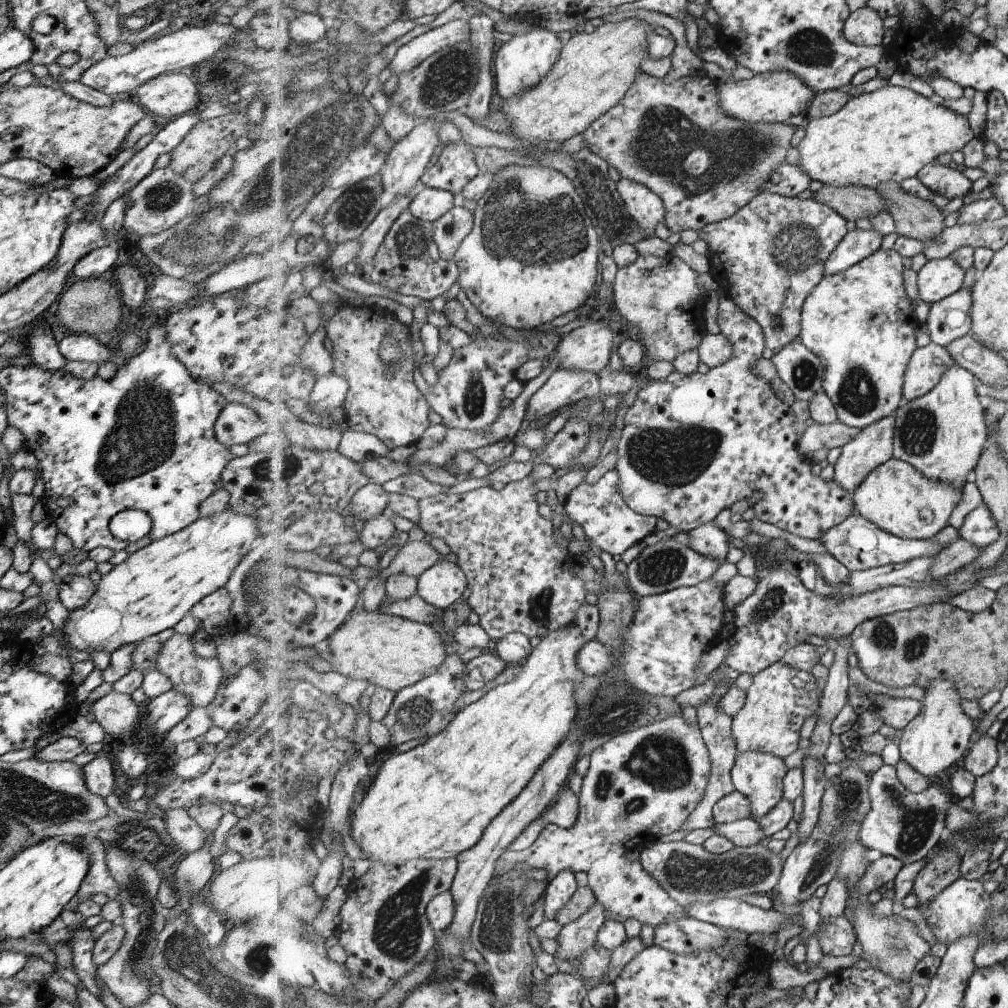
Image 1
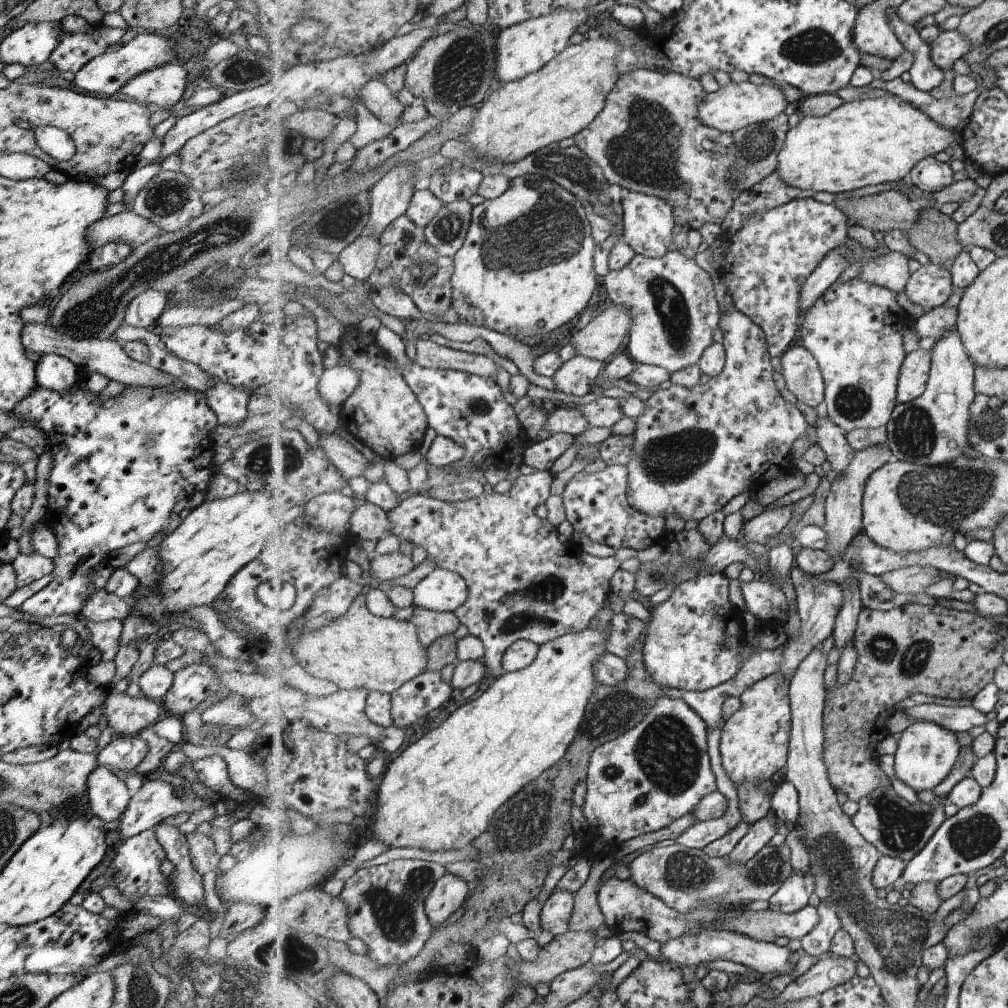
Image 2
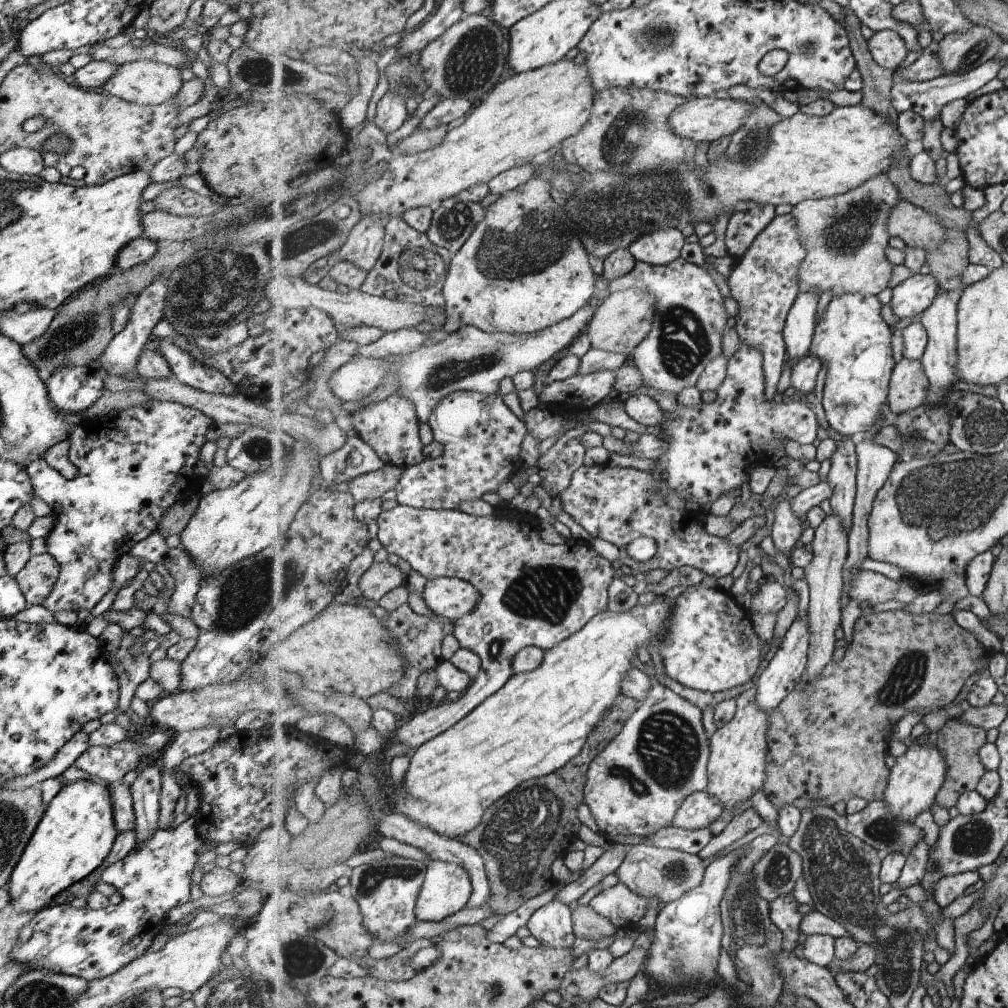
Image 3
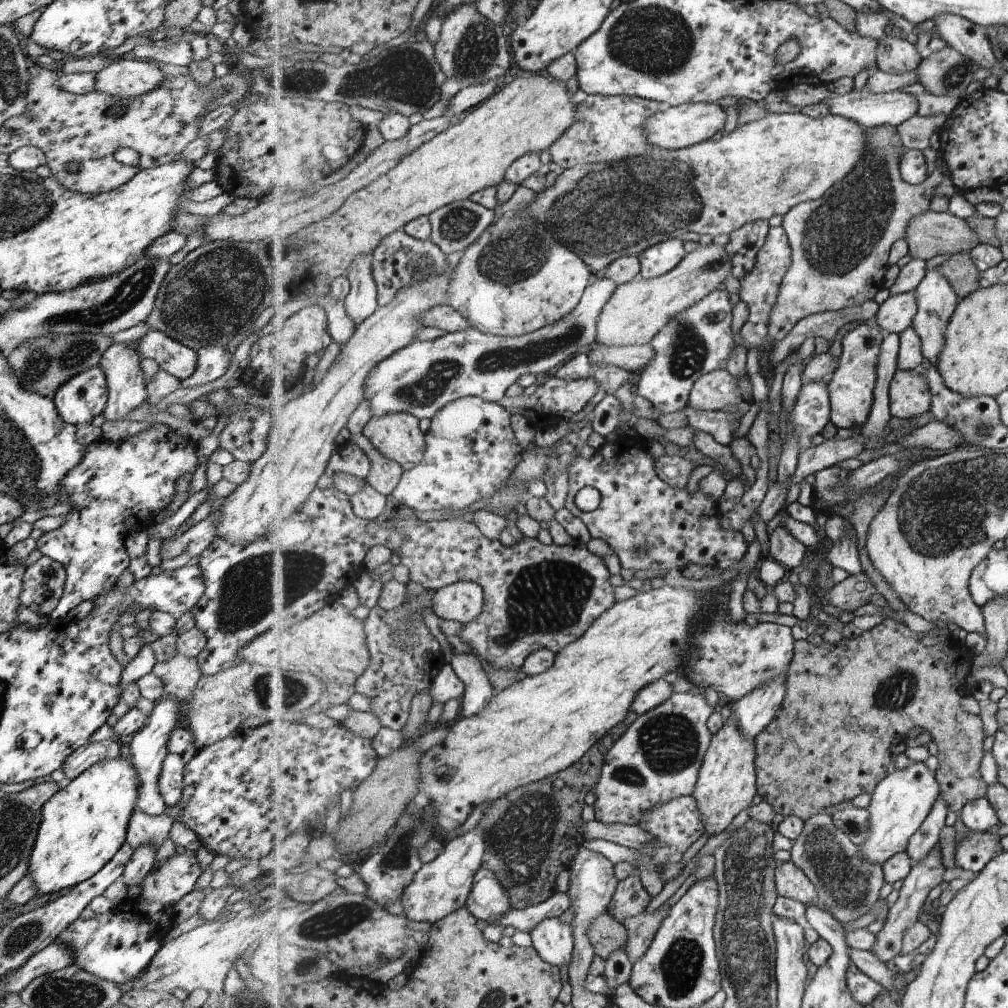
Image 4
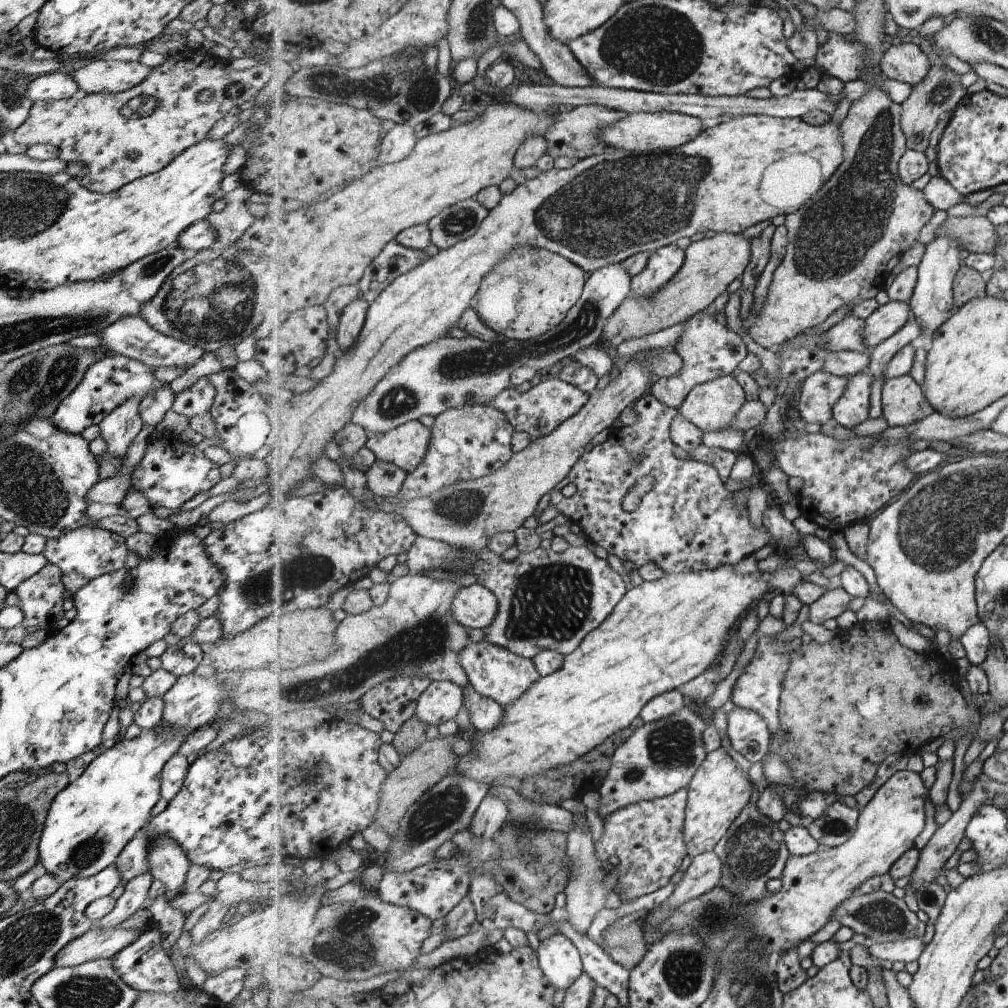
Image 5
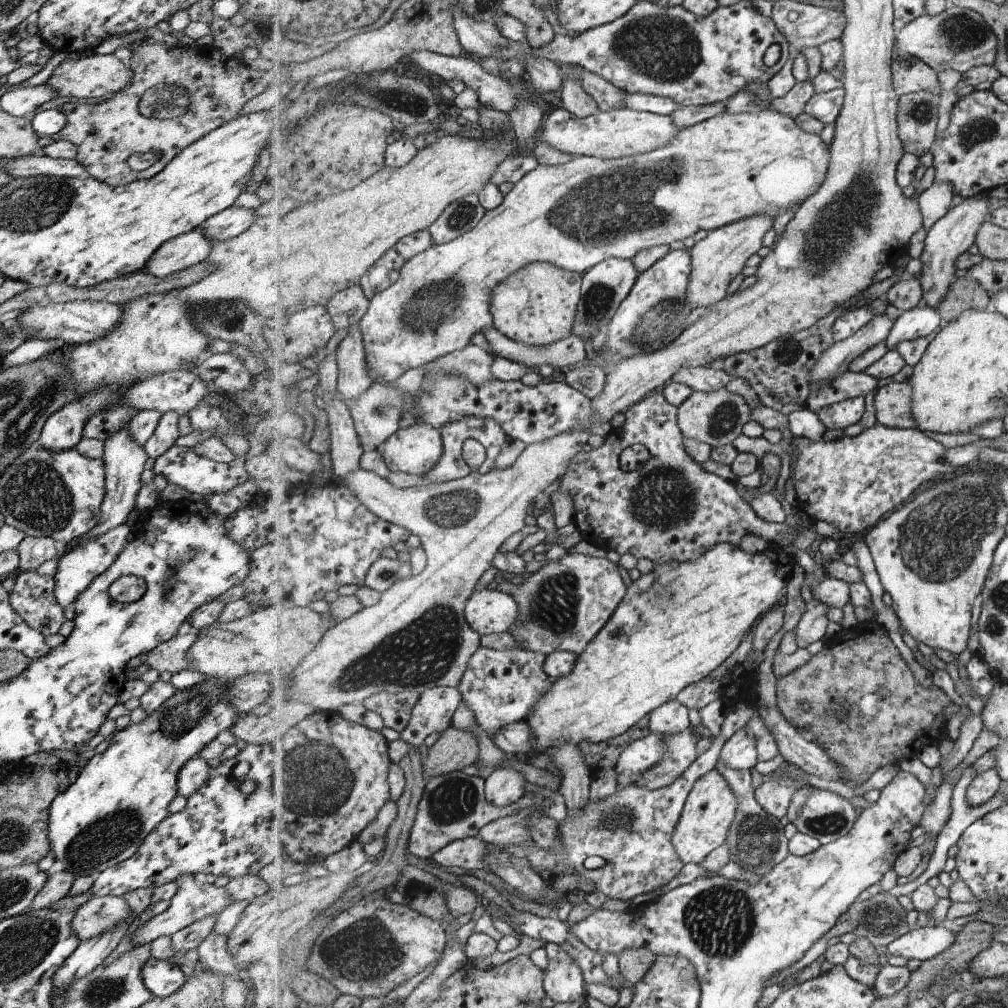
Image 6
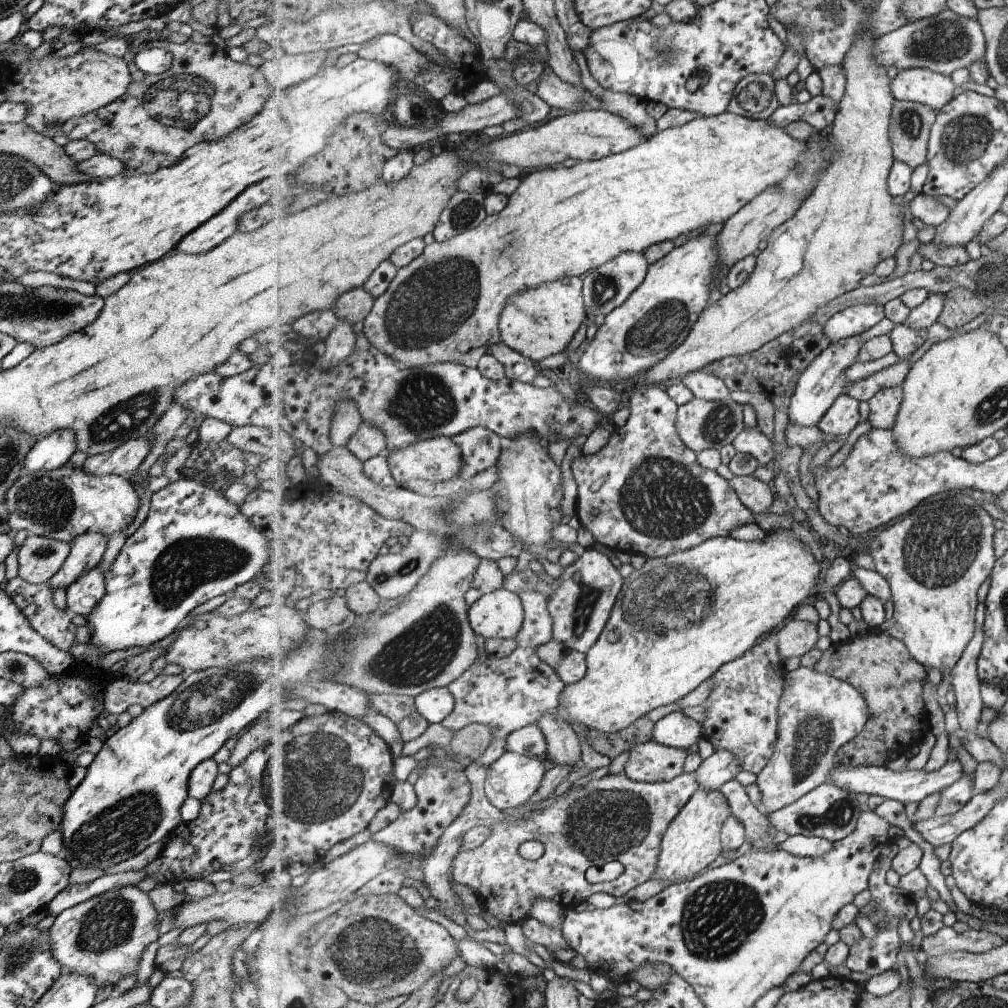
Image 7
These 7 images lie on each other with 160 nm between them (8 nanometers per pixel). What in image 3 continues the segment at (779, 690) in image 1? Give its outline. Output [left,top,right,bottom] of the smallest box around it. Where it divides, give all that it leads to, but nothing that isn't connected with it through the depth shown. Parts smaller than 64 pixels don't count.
[706,687,771,810]

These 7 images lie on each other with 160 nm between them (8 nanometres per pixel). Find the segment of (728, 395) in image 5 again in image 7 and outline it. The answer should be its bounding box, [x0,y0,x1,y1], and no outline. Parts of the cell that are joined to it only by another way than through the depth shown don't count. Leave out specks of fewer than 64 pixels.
[677,396,745,454]

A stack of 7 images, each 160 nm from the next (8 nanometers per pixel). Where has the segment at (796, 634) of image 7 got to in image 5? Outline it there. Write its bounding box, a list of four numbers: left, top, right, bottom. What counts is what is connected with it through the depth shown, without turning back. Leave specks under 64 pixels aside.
[806,587,853,625]

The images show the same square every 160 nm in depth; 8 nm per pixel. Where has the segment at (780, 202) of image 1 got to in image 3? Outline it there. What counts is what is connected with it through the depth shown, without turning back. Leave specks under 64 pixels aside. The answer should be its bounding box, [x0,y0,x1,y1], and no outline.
[729,213,807,400]

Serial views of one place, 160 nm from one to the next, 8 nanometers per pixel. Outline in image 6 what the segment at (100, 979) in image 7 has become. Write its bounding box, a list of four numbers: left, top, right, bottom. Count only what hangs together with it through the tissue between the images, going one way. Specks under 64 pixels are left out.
[71,897,133,942]

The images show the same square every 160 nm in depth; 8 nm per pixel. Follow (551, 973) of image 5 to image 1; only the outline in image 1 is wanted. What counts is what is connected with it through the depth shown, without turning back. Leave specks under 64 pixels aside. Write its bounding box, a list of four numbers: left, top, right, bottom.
[544,869,578,919]

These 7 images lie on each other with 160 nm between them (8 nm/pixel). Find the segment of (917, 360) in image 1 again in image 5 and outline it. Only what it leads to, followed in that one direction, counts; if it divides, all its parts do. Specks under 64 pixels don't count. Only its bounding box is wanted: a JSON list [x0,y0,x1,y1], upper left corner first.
[882,376,933,428]

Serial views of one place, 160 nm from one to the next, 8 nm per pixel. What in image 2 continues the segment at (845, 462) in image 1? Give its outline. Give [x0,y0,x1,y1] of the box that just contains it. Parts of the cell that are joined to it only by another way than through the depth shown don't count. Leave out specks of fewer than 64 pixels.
[825,444,894,561]

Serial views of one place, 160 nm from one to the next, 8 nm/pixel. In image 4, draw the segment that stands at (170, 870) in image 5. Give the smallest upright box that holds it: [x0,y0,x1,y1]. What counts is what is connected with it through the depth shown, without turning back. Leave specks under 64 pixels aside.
[125,808,173,852]

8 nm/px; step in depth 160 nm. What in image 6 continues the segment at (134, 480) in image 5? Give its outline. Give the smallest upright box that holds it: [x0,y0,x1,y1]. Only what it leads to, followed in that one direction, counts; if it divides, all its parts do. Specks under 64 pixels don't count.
[153,444,247,498]

